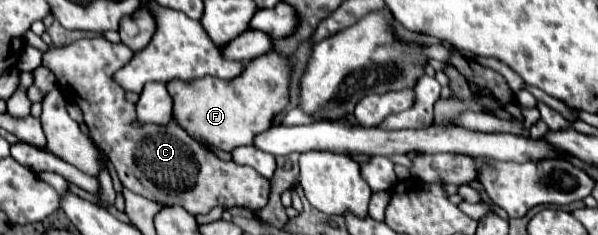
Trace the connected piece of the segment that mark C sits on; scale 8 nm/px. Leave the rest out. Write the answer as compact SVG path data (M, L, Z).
M94 37L72 41L60 49L52 47L42 57L42 65L52 69L58 77L58 87L66 101L82 109L92 139L114 165L122 185L152 201L186 207L192 215L208 213L214 207L262 209L268 203L270 181L256 173L256 169L218 159L192 141L174 121L164 129L154 125L144 125L144 129L132 127L136 117L134 105L124 99L124 89L112 81L114 73L124 67L132 55L134 53L122 43L114 45L104 37Z

